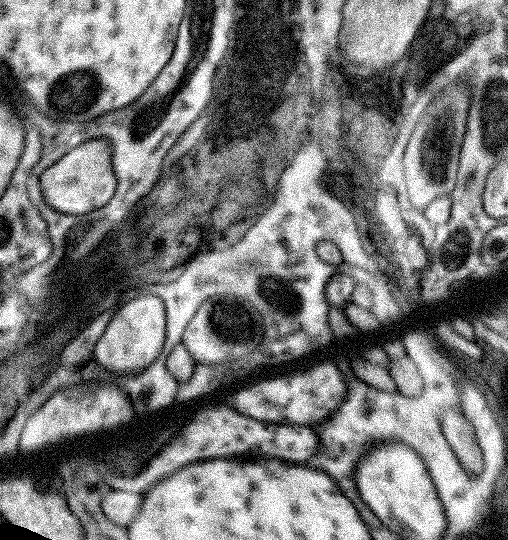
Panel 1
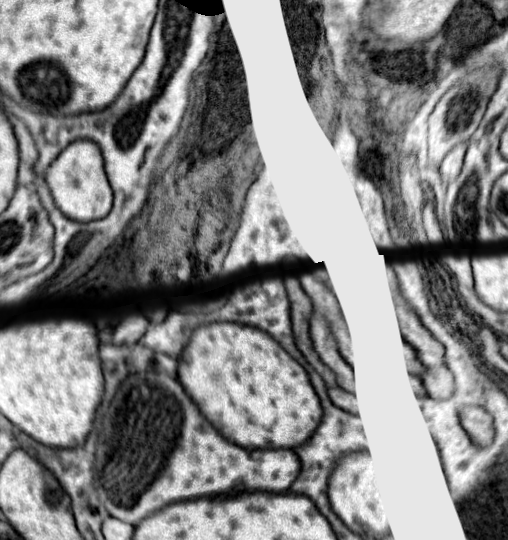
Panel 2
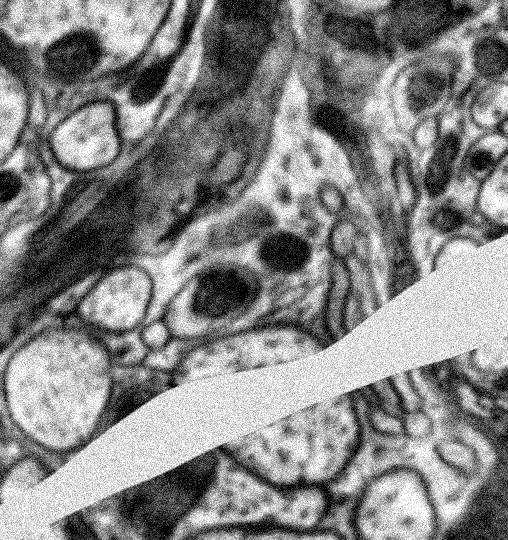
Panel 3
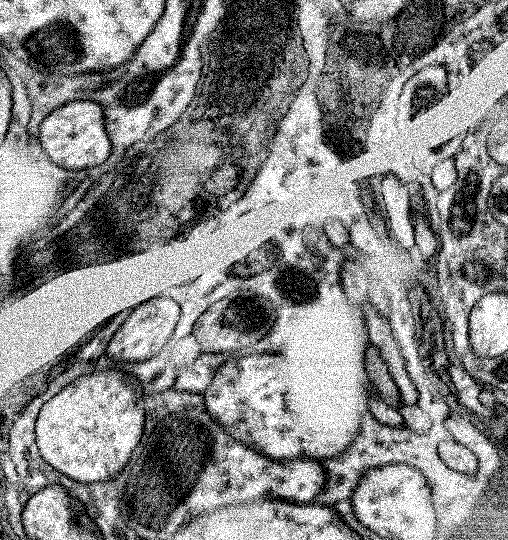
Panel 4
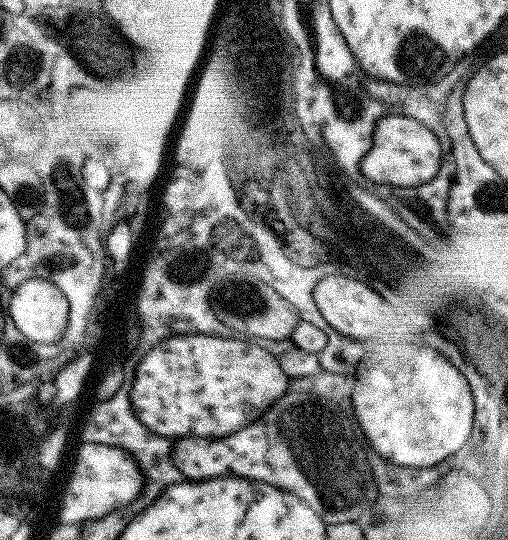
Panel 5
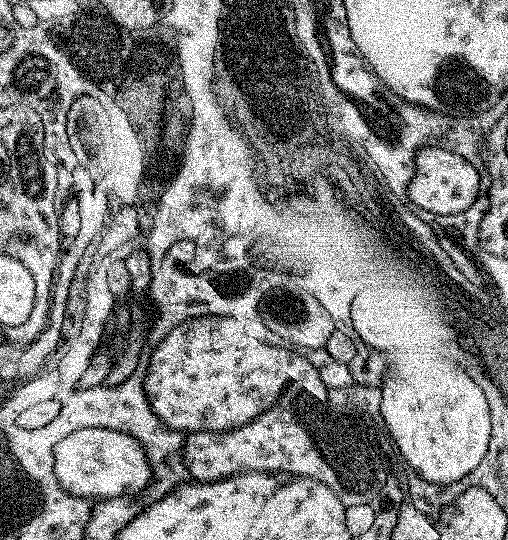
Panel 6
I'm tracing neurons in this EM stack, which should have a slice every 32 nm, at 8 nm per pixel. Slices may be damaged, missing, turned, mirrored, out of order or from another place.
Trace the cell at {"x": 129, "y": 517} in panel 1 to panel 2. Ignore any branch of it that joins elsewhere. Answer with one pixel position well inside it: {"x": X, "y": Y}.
{"x": 117, "y": 534}

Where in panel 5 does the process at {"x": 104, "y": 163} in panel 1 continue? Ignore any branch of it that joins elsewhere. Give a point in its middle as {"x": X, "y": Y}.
{"x": 405, "y": 155}

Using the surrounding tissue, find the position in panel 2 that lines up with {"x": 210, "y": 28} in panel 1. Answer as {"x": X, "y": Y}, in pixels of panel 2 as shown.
{"x": 187, "y": 33}

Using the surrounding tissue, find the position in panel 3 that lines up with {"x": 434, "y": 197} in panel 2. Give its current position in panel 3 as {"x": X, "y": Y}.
{"x": 408, "y": 156}

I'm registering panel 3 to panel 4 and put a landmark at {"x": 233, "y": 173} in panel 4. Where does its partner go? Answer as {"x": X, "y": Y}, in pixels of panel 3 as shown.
{"x": 236, "y": 159}

